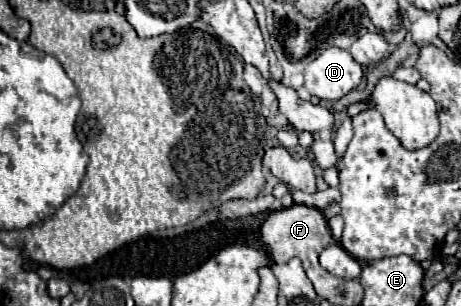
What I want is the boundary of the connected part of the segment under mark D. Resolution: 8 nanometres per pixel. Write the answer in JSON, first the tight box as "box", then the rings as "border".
{"box":[305,48,363,102],"border":[[[327,48],[305,68],[305,88],[313,96],[329,102],[335,102],[357,88],[361,78],[363,68],[341,48]]]}

